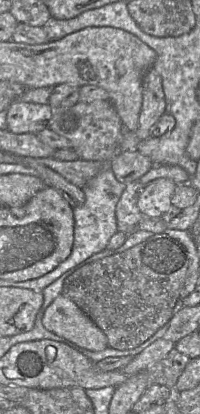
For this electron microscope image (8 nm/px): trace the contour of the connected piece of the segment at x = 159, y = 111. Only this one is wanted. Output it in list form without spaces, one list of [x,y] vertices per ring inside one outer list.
[[[154,67],[144,75],[142,81],[142,108],[139,116],[139,126],[136,133],[138,140],[151,136],[151,129],[166,112],[165,94],[162,78]]]

